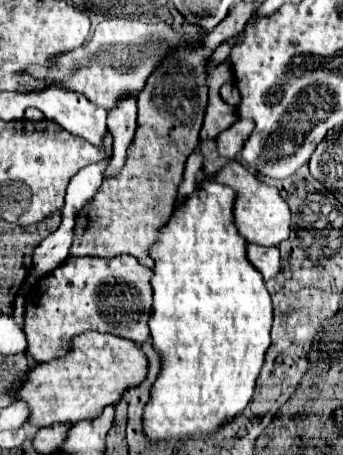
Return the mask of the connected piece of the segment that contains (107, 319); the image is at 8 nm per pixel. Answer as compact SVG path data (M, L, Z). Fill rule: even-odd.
M120 254L114 258L68 258L56 270L48 272L38 280L26 294L26 312L24 312L24 332L28 338L28 352L38 362L48 362L52 358L60 358L70 350L70 340L76 334L98 330L112 332L114 336L128 338L138 346L150 338L148 318L152 312L152 268L140 266L136 258L128 254Z

